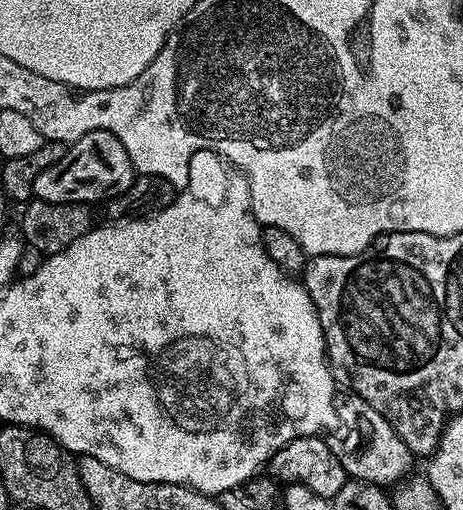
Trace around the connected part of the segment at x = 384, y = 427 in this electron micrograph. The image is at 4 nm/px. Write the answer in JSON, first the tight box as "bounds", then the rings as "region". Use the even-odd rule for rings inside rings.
{"bounds":[337,393,413,489],"region":[[[357,393],[348,394],[348,399],[338,404],[339,413],[338,434],[343,434],[343,440],[337,443],[337,454],[341,465],[347,470],[348,476],[360,479],[366,483],[376,483],[384,489],[398,484],[412,474],[411,462],[413,456],[411,450],[397,437],[393,425],[377,413]]]}

